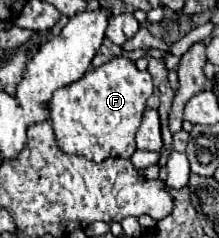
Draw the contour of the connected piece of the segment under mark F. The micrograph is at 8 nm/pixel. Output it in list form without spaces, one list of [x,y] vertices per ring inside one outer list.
[[[116,56],[110,62],[86,72],[78,82],[58,88],[50,100],[50,120],[56,134],[56,144],[64,154],[78,154],[92,162],[106,158],[130,158],[136,152],[136,130],[146,110],[146,100],[152,96],[152,76],[148,70],[138,70],[136,62],[126,56]]]

